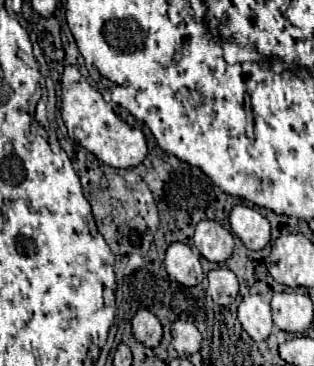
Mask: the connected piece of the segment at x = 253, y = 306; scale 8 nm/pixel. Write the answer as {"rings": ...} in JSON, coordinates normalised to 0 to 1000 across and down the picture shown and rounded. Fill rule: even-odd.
{"rings":[[[783,803],[758,836],[758,874],[809,929],[847,929],[866,907],[860,831],[828,803]]]}

